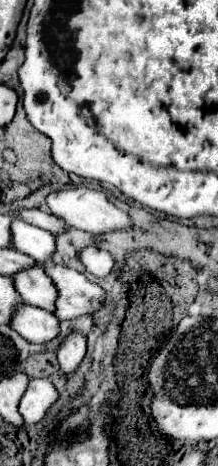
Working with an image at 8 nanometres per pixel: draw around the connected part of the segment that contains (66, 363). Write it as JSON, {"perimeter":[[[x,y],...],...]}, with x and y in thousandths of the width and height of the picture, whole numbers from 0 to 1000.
{"perimeter":[[[326,715],[280,736],[280,745],[261,749],[261,770],[280,783],[280,800],[298,809],[335,805],[362,792],[381,766],[390,766],[390,749],[399,749],[399,740],[390,740],[390,723],[372,715]]]}

